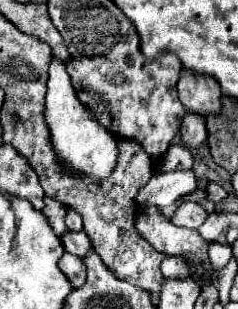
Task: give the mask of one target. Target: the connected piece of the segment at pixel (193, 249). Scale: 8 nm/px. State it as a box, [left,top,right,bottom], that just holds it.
[135,207,213,285]

